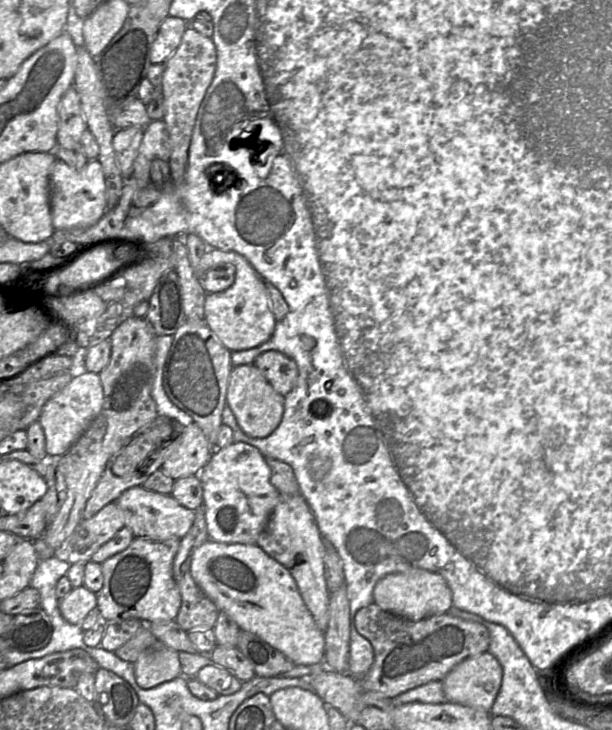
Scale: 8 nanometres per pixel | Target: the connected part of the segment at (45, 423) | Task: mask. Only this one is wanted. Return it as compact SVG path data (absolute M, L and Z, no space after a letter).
M88 371L72 378L61 391L47 401L37 422L45 434L45 448L49 460L58 460L78 441L100 414L103 402L100 375Z

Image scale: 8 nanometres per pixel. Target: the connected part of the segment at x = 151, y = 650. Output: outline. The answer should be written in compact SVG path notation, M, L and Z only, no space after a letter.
M159 641L142 651L133 663L135 678L142 688L152 688L182 674L179 652Z

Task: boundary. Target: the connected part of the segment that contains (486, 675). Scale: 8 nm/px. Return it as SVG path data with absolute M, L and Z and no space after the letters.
M487 651L457 664L441 682L448 702L490 711L502 677L501 664Z

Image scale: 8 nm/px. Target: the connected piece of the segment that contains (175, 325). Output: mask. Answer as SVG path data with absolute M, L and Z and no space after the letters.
M174 270L159 279L143 319L156 336L174 336L186 322L182 288Z

